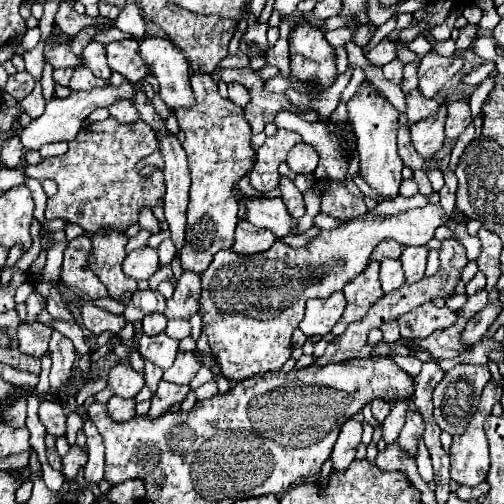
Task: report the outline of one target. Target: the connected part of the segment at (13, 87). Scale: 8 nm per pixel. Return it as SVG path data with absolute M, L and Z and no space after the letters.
M25 70L14 74L14 76L10 76L4 90L6 90L12 98L16 98L16 100L20 102L22 98L26 98L26 96L32 92L35 84L36 80Z

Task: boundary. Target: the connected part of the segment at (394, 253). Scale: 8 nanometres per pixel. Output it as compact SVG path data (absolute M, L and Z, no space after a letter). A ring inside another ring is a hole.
M384 240L380 242L380 246L372 252L372 260L376 262L382 262L384 258L400 258L404 246L400 246L398 242L392 242L392 240Z

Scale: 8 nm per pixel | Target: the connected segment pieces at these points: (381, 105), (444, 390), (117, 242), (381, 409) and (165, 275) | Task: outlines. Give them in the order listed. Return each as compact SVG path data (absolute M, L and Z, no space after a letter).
M370 84L358 86L356 94L348 100L348 122L356 134L360 152L360 176L384 198L394 198L402 182L402 160L398 156L396 134L398 134L398 110Z
M454 366L452 370L444 372L444 378L436 384L436 390L432 394L434 400L434 420L436 424L448 432L448 434L462 434L472 418L472 414L476 412L476 406L480 402L480 394L482 388L486 386L486 382L490 382L490 370L488 366Z
M96 230L92 234L90 266L100 282L110 290L110 298L120 300L126 290L136 290L136 282L122 272L128 236L118 230Z
M374 398L372 400L372 414L374 414L374 418L382 424L384 422L384 418L388 416L388 412L390 412L390 402L384 402L382 398Z
M170 265L160 266L159 270L157 270L148 280L150 289L156 290L158 285L161 282L166 281L169 277L173 277Z

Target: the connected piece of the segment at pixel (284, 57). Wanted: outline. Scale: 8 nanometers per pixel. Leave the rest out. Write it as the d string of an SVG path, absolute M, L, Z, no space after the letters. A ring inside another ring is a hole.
M280 38L276 42L276 46L272 46L268 50L268 56L266 56L268 64L274 64L274 66L278 66L282 70L284 78L290 76L290 60L288 58L290 58L290 54L288 54L288 40L286 38Z

